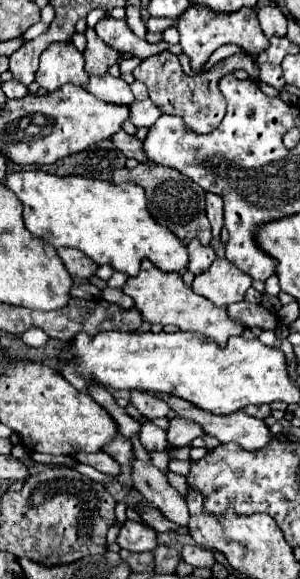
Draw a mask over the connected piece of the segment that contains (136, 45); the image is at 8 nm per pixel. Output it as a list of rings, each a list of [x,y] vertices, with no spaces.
[[[105,17],[95,25],[95,31],[107,45],[119,49],[119,53],[131,53],[133,57],[139,57],[139,59],[157,55],[169,47],[165,41],[161,41],[157,45],[149,45],[145,39],[139,39],[129,29],[127,21],[123,21],[123,19],[119,21],[113,17]]]

